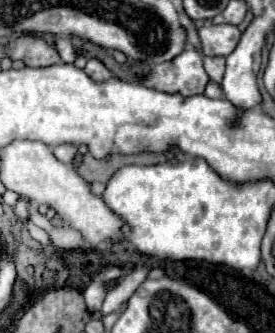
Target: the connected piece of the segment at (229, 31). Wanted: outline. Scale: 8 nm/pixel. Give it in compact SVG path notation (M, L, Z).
M203 24L197 28L205 56L229 56L239 42L239 28L231 24Z

